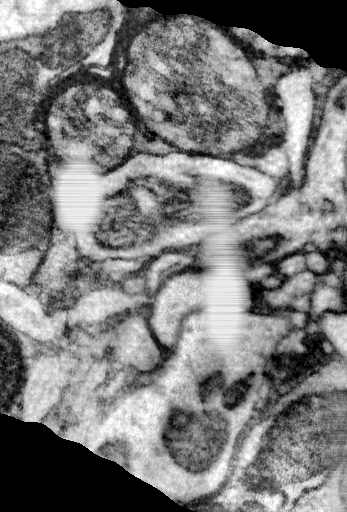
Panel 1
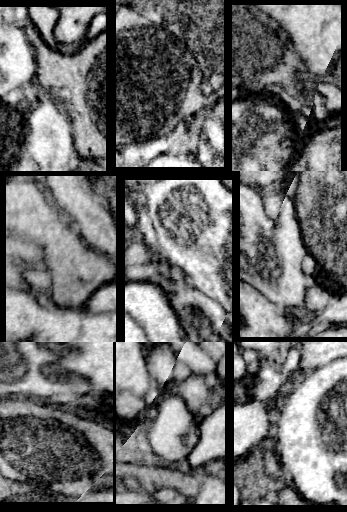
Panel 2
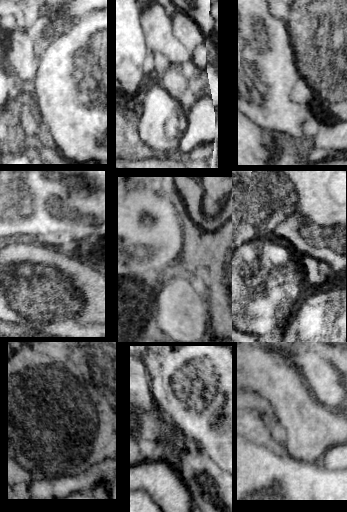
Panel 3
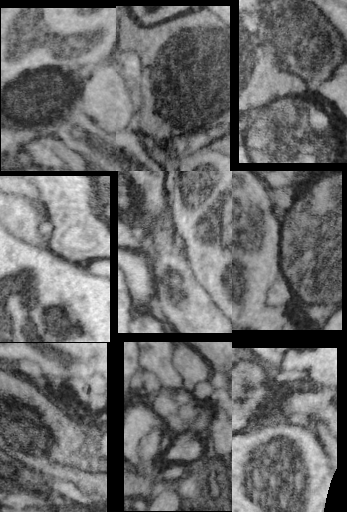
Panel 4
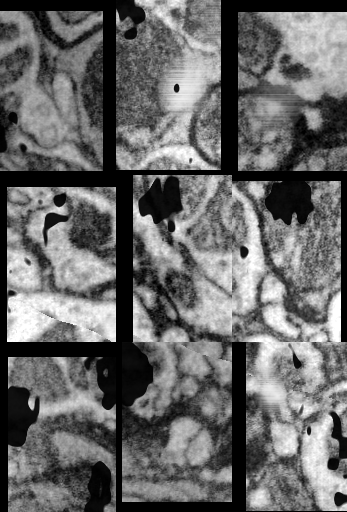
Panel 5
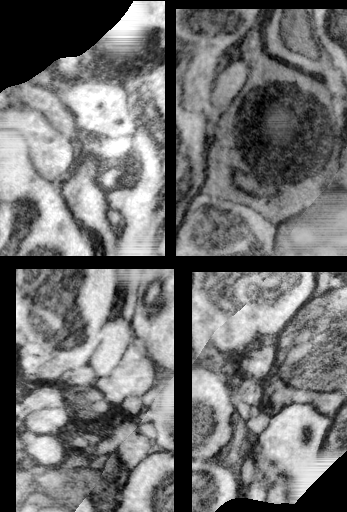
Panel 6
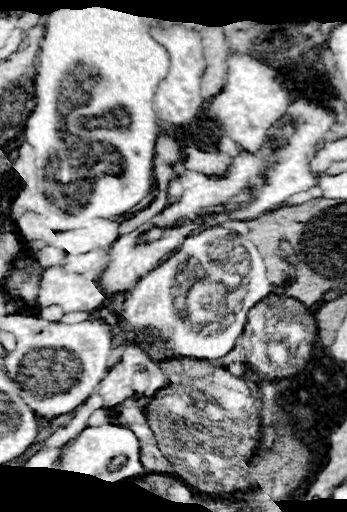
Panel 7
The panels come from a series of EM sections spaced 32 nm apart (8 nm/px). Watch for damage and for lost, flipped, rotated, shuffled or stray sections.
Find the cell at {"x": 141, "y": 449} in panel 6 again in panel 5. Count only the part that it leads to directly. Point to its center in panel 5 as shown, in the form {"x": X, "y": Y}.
{"x": 286, "y": 440}

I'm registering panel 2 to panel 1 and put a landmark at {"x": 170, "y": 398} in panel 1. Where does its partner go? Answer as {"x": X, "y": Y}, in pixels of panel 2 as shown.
{"x": 35, "y": 334}

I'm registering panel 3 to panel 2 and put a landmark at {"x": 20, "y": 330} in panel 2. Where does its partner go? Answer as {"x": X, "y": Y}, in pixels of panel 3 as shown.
{"x": 262, "y": 479}

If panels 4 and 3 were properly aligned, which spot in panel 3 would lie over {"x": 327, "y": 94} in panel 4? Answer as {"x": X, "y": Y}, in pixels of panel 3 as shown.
{"x": 279, "y": 231}

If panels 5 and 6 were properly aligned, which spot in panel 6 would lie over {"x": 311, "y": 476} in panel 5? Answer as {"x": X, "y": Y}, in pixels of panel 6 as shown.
{"x": 129, "y": 485}

